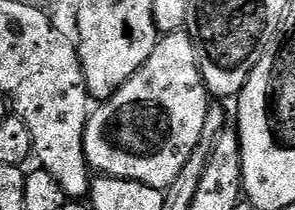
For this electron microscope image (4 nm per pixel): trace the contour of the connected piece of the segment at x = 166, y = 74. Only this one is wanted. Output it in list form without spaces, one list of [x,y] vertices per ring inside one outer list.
[[[187,30],[167,32],[156,44],[154,53],[146,61],[140,74],[130,77],[112,98],[105,99],[100,107],[88,116],[84,130],[84,152],[88,166],[100,175],[109,175],[119,179],[138,181],[154,189],[164,191],[186,169],[186,161],[194,153],[196,146],[204,139],[204,126],[210,106],[208,87],[200,72],[200,57],[197,44]]]

